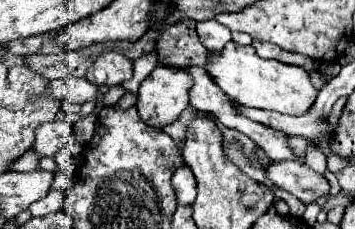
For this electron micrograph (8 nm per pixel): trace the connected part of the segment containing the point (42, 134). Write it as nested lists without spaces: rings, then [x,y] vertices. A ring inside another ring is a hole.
[[[66,120],[48,122],[36,128],[36,135],[32,152],[36,152],[42,158],[54,158],[60,148],[68,146],[74,138],[72,126]]]

